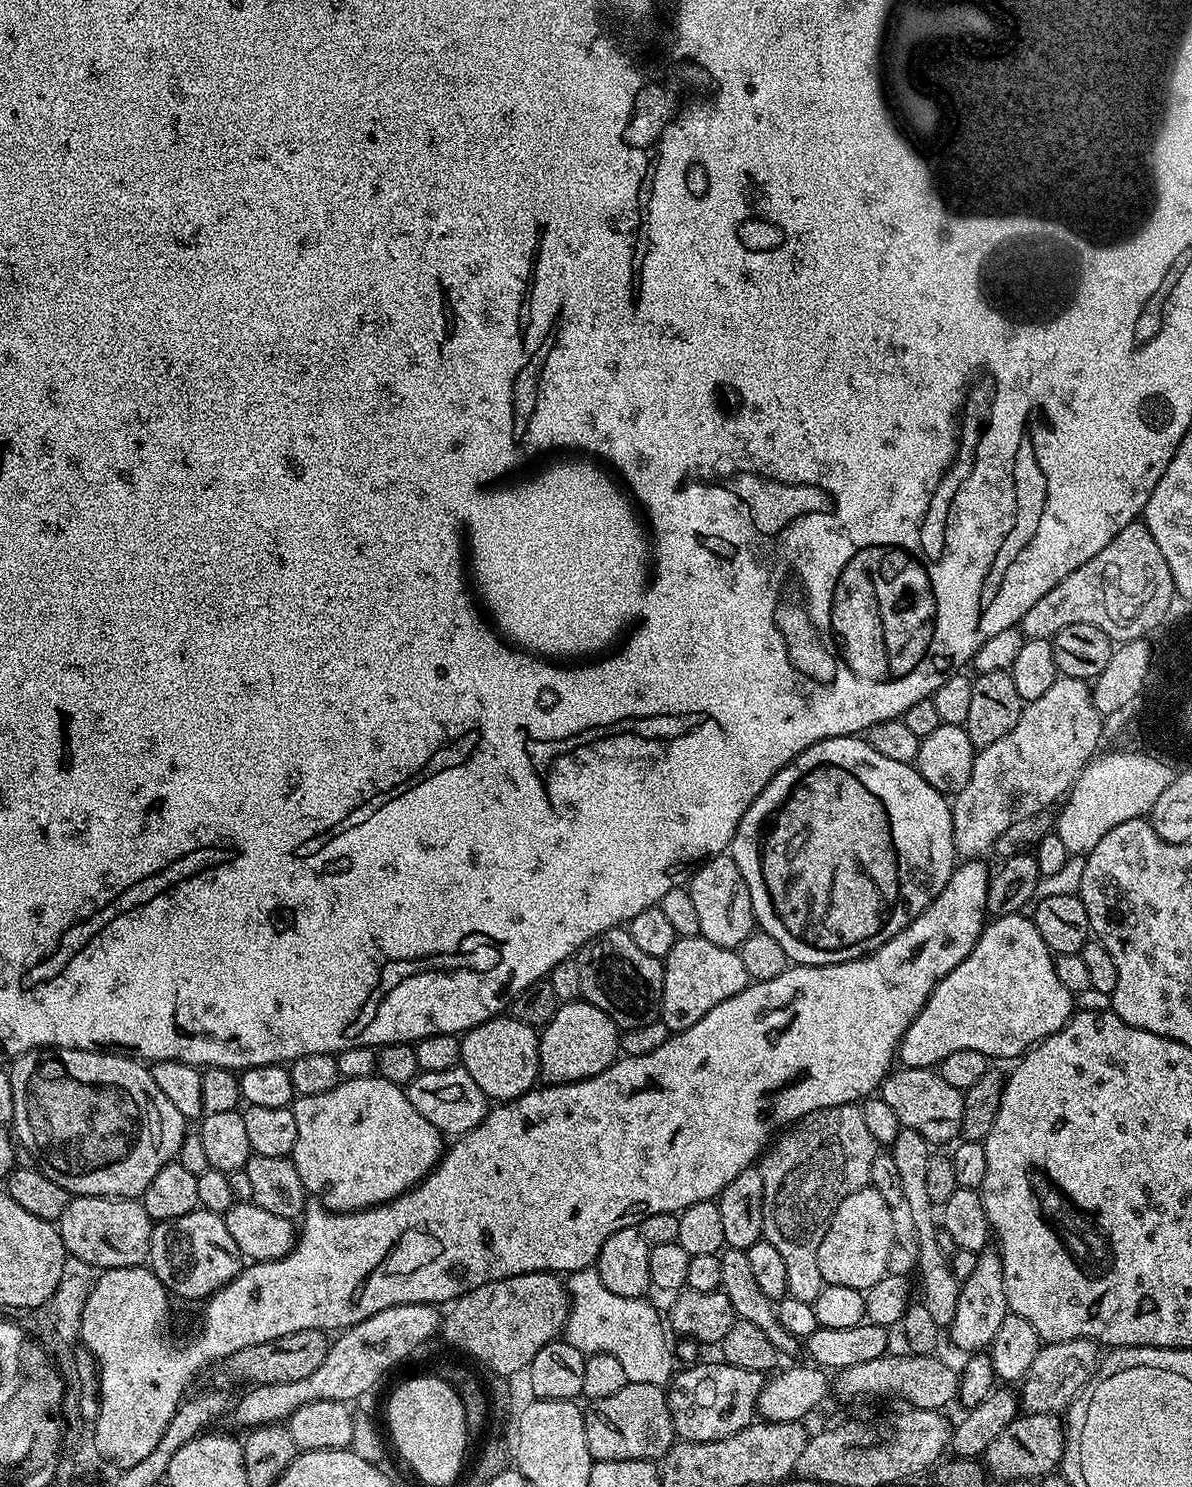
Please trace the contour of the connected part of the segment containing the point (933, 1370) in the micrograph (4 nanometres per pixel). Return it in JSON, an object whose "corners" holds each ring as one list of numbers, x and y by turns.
{"corners":[[885,1354,870,1362,858,1362,858,1366,846,1366,835,1373,830,1388,840,1400,856,1400,859,1396,901,1396,908,1400,909,1405,925,1408,926,1410,944,1410,951,1400,955,1401,960,1395,960,1372,952,1369,944,1360,939,1360,939,1355,917,1356,905,1354,906,1356,891,1356]]}

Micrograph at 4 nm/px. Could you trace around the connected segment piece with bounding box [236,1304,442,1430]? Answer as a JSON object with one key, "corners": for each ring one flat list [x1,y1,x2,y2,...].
{"corners":[[403,1304,390,1306,353,1328,343,1329,337,1340,328,1346,322,1366,313,1370,299,1382,257,1384,247,1389,248,1393,236,1404,236,1420,244,1430,259,1424,274,1424,287,1421,288,1415,306,1402,319,1400,342,1400,353,1402,364,1396,395,1364,400,1364,419,1344,424,1344,439,1331,442,1312,435,1304]]}

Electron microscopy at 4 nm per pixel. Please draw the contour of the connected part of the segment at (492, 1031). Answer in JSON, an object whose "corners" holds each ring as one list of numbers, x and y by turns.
{"corners":[[501,1014,460,1036,460,1064,478,1082,489,1101,517,1100,537,1087,540,1076,540,1037,537,1029]]}

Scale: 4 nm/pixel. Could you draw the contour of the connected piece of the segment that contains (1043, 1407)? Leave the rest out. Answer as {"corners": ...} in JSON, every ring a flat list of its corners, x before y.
{"corners":[[1057,1340,1045,1343,1034,1358,1027,1376,1022,1381,1022,1404,1028,1412,1060,1414,1067,1410,1075,1397,1093,1379,1098,1368,1098,1345,1094,1340]]}

